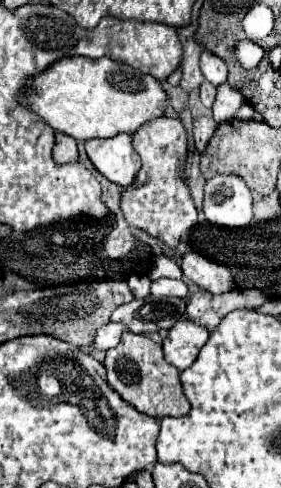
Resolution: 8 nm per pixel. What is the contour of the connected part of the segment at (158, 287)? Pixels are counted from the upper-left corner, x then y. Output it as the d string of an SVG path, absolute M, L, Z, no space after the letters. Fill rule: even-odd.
M158 279L152 283L152 295L154 297L180 297L180 299L184 299L188 295L188 287L184 281Z

